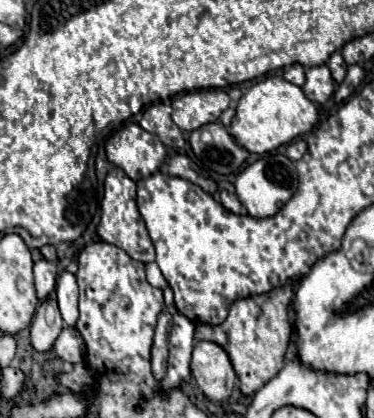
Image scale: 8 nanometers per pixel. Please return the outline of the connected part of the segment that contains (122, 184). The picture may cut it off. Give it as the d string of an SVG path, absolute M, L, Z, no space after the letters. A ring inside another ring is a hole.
M114 168L104 182L104 200L102 200L102 220L98 226L98 234L104 242L122 248L138 262L152 262L154 260L154 244L148 236L144 220L138 212L136 204L136 182L126 176L122 168Z

